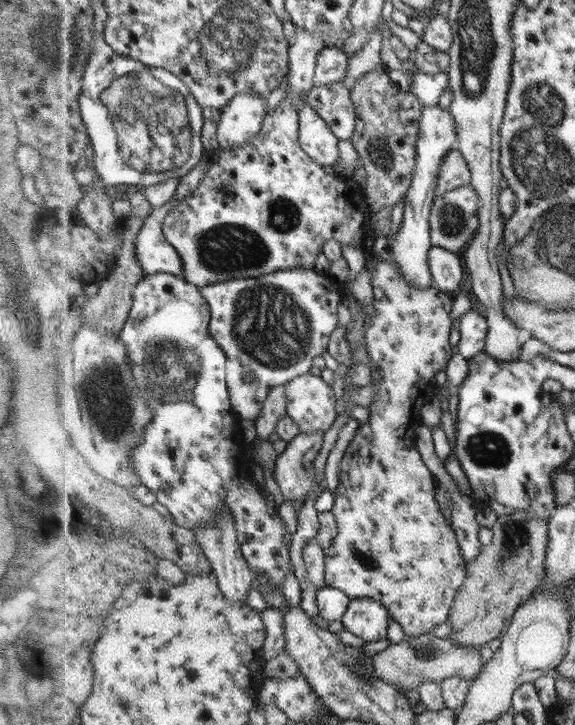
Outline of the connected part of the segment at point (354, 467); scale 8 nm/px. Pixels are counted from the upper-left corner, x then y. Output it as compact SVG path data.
M373 255L376 259L374 266L374 272L372 272L371 284L373 285L374 300L372 300L372 311L368 312L368 308L360 303L362 308L362 314L366 318L366 331L364 331L364 338L366 338L366 350L368 350L368 360L370 360L370 368L372 368L372 378L370 379L371 386L376 390L374 401L367 407L370 410L370 419L365 424L361 424L356 432L355 438L348 444L344 457L340 462L340 473L337 482L337 489L334 491L334 506L332 514L336 518L337 522L337 534L332 538L331 545L325 549L325 584L338 590L342 590L350 600L355 598L368 597L375 601L380 601L384 607L388 608L388 612L392 612L392 618L402 627L405 635L420 635L431 632L446 621L448 618L448 612L451 612L450 606L454 606L452 598L456 598L461 590L460 584L466 582L464 578L467 578L466 560L460 554L458 550L458 542L456 542L456 536L452 532L452 528L448 526L448 522L444 520L442 512L440 512L440 506L436 504L436 498L434 498L434 478L430 474L430 470L424 465L418 450L416 450L416 434L414 434L414 428L419 428L422 425L422 418L420 410L422 406L428 404L435 396L435 386L432 384L432 378L435 374L438 374L440 370L445 370L447 362L452 358L454 348L450 348L448 344L448 334L450 334L450 326L452 326L452 320L450 320L450 308L452 308L452 302L448 298L447 292L438 290L435 286L426 287L414 287L414 285L408 285L408 280L404 279L404 275L400 273L400 269L396 263L392 261L384 260L379 255Z

